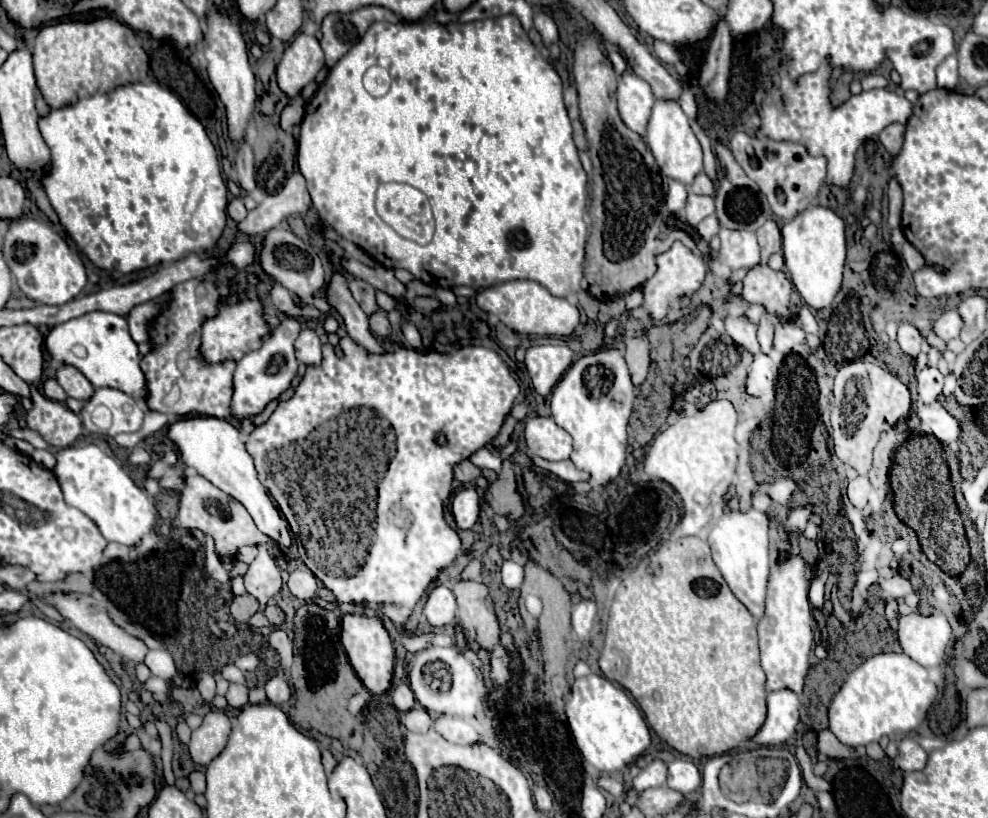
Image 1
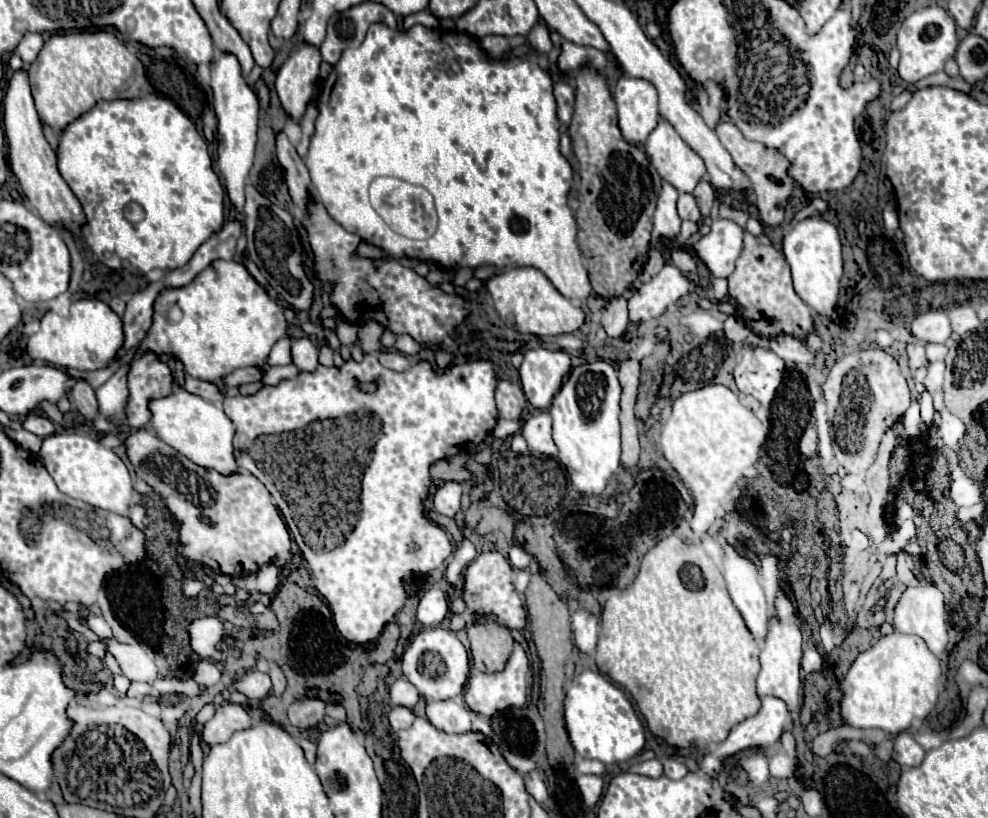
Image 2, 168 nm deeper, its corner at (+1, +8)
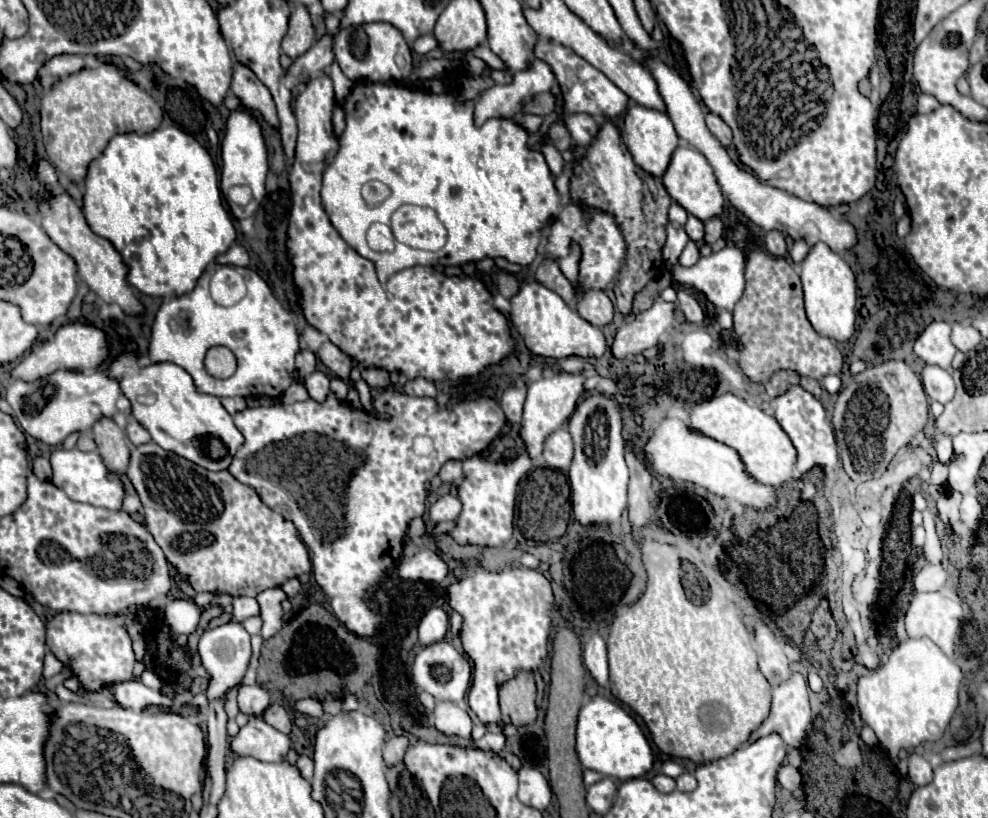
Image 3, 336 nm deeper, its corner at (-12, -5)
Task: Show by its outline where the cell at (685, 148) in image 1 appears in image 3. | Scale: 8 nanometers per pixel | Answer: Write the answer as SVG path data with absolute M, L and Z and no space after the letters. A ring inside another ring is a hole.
M678 146L666 174L662 176L662 184L664 188L668 188L672 200L676 200L688 214L696 216L702 222L708 222L712 216L720 216L724 210L724 196L720 192L720 186L716 184L716 176L712 176L712 166L698 150Z

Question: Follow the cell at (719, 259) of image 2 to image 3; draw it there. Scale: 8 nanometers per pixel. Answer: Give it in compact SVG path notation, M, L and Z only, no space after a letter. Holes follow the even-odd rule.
M728 244L720 252L716 252L712 256L706 256L706 258L700 258L696 262L696 266L692 266L692 268L684 268L684 266L676 264L676 268L670 268L672 280L674 280L674 284L696 288L716 308L724 308L724 310L732 312L734 304L740 300L740 296L744 292L744 266L746 266L744 256L746 256L744 250L736 248L734 244Z

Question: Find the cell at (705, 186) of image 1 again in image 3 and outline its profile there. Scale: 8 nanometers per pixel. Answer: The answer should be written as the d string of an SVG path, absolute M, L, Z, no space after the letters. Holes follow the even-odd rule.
M712 218L712 220L708 220L706 224L704 224L704 242L706 244L714 244L718 238L722 238L724 236L724 226L722 226L722 222L720 222L720 218Z

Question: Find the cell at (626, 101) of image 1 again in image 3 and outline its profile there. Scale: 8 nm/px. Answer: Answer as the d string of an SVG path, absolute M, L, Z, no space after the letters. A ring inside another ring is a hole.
M632 104L628 108L628 112L626 112L622 136L624 136L624 144L628 144L628 150L632 152L632 158L636 160L636 164L640 168L644 168L644 172L648 172L648 174L652 174L656 178L664 176L664 172L666 172L666 168L670 164L672 152L676 150L678 140L680 140L676 130L674 130L672 120L668 118L668 114L652 110L652 108L638 106L638 104Z

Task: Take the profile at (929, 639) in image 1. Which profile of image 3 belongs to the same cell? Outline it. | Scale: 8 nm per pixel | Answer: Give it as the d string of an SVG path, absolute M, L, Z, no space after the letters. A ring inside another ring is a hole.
M916 592L914 598L910 600L910 606L906 610L906 632L910 638L920 638L920 636L928 636L934 644L938 644L938 648L946 654L952 656L954 652L954 642L960 636L960 622L962 622L962 602L956 598L948 598L942 596L940 592Z

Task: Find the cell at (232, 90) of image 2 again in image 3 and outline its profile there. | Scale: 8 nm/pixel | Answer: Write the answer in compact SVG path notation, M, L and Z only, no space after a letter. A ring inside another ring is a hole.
M236 110L230 114L228 124L226 124L226 136L222 140L222 174L220 174L220 190L222 194L226 194L232 186L250 186L252 190L252 202L244 208L232 204L230 210L234 214L236 220L242 218L250 218L254 216L254 212L261 206L266 197L265 181L268 172L268 152L264 146L264 138L260 132L260 124L256 122L256 118L252 118L252 114L248 114L246 110Z

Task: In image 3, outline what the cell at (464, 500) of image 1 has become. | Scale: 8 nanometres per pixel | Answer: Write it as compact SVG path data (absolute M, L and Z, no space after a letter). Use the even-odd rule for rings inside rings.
M444 494L428 508L428 514L432 522L452 522L458 518L460 510L462 510L460 500L454 494Z

